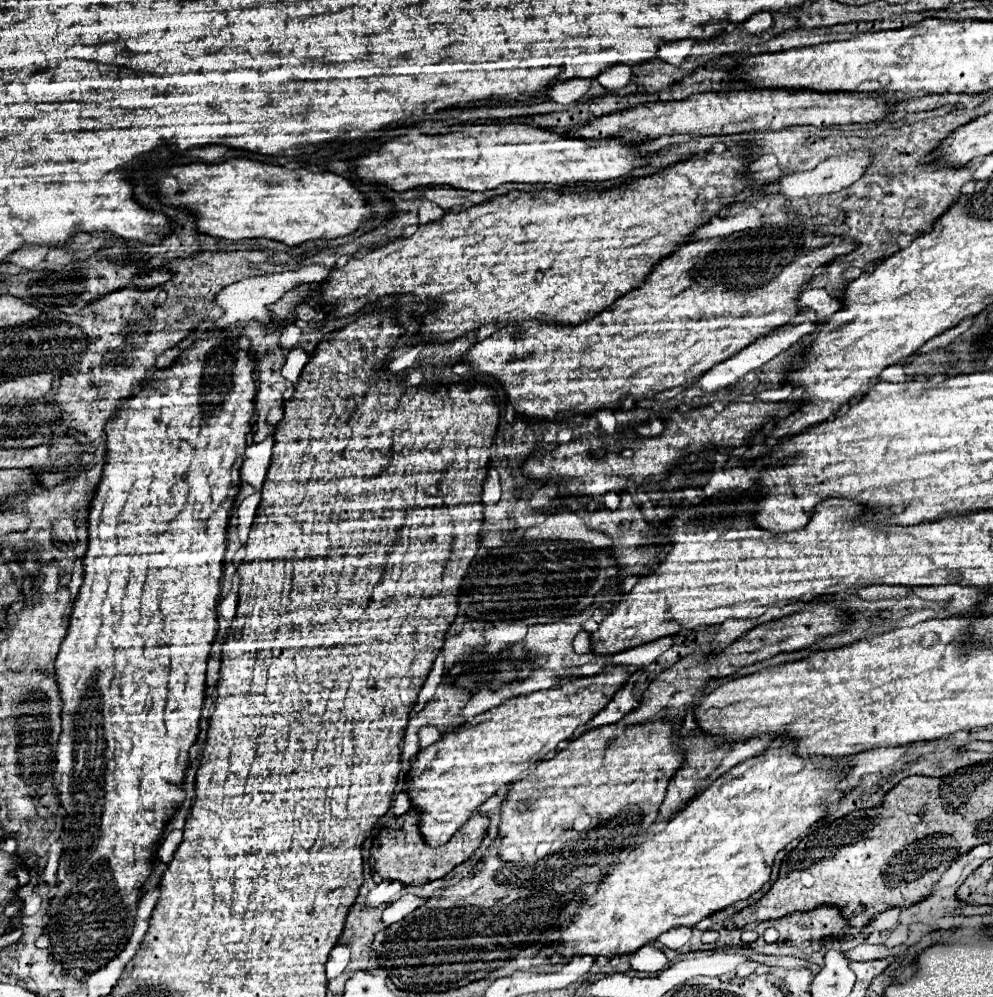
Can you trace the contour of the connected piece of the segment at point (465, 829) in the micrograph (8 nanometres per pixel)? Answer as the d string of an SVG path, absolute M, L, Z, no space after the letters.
M410 810L402 816L398 816L392 824L380 828L380 832L374 836L374 844L372 844L372 858L374 858L374 872L382 878L382 880L396 880L402 884L412 884L412 886L420 886L438 878L444 878L454 866L462 864L464 860L470 858L470 854L480 846L486 830L488 830L488 818L486 816L472 816L452 838L448 844L440 846L440 848L430 848L428 844L424 844L420 830L418 830L418 812Z

